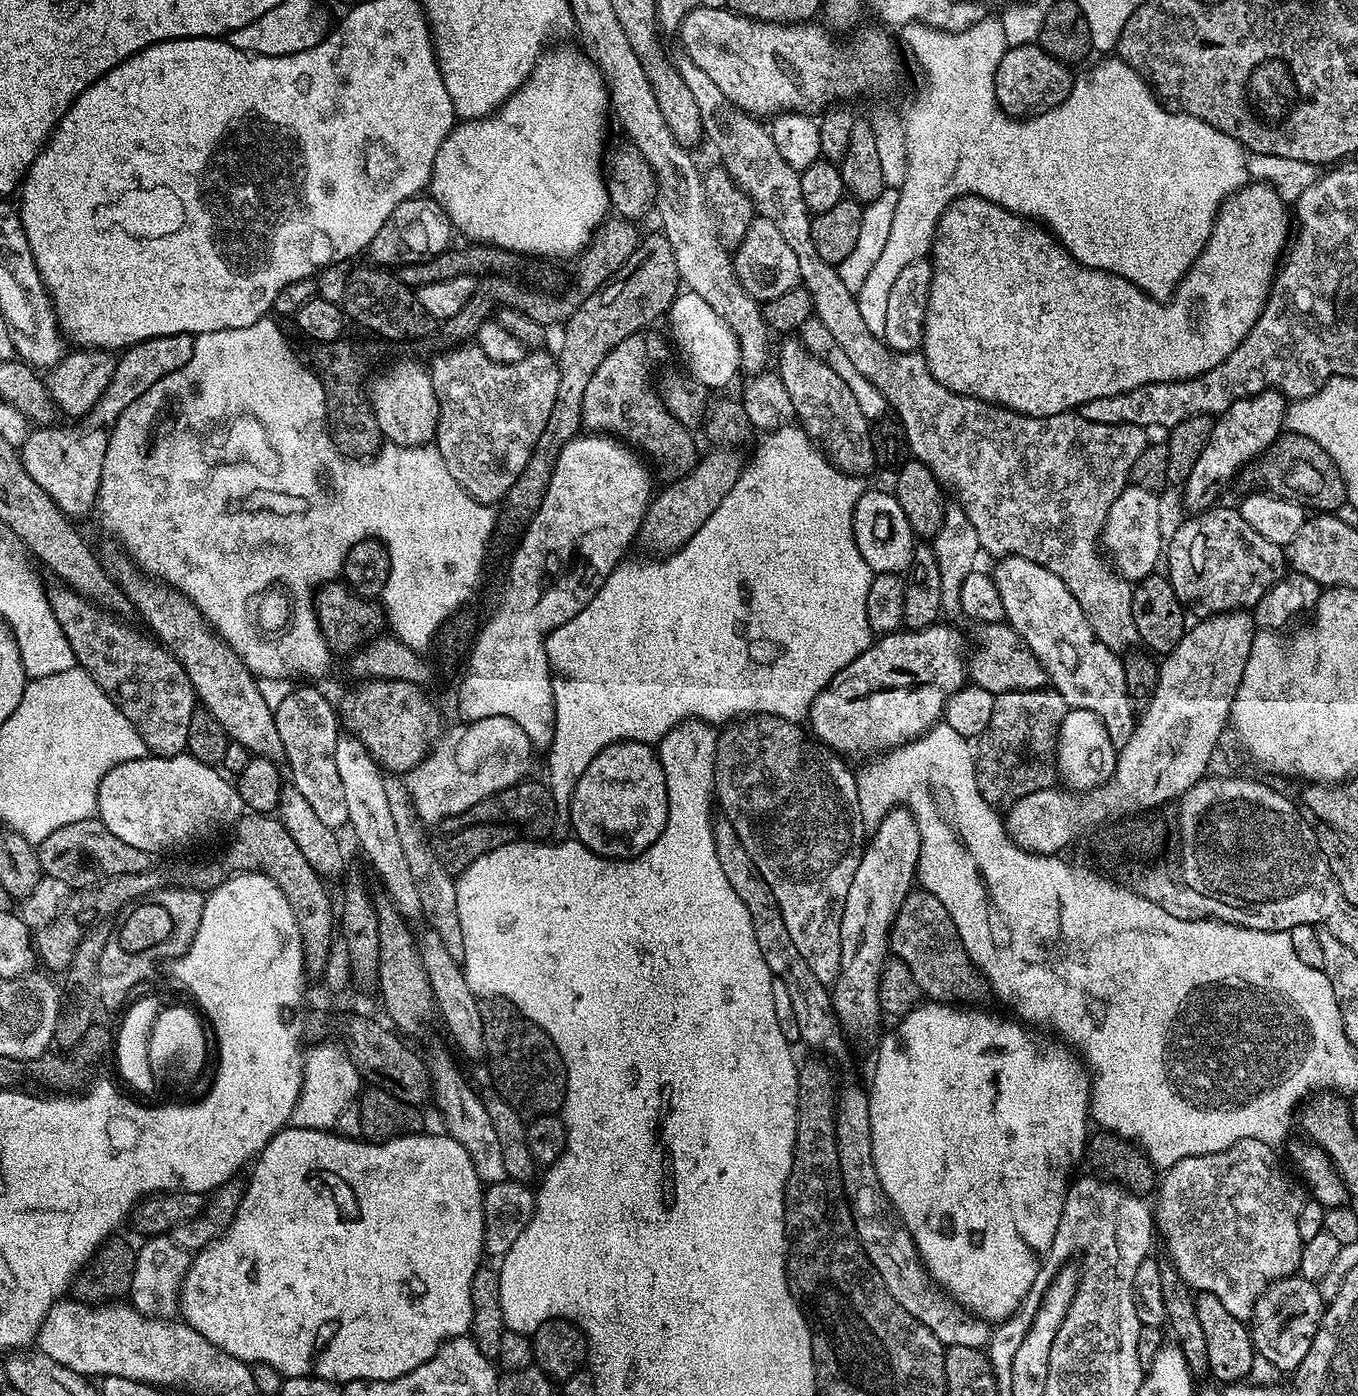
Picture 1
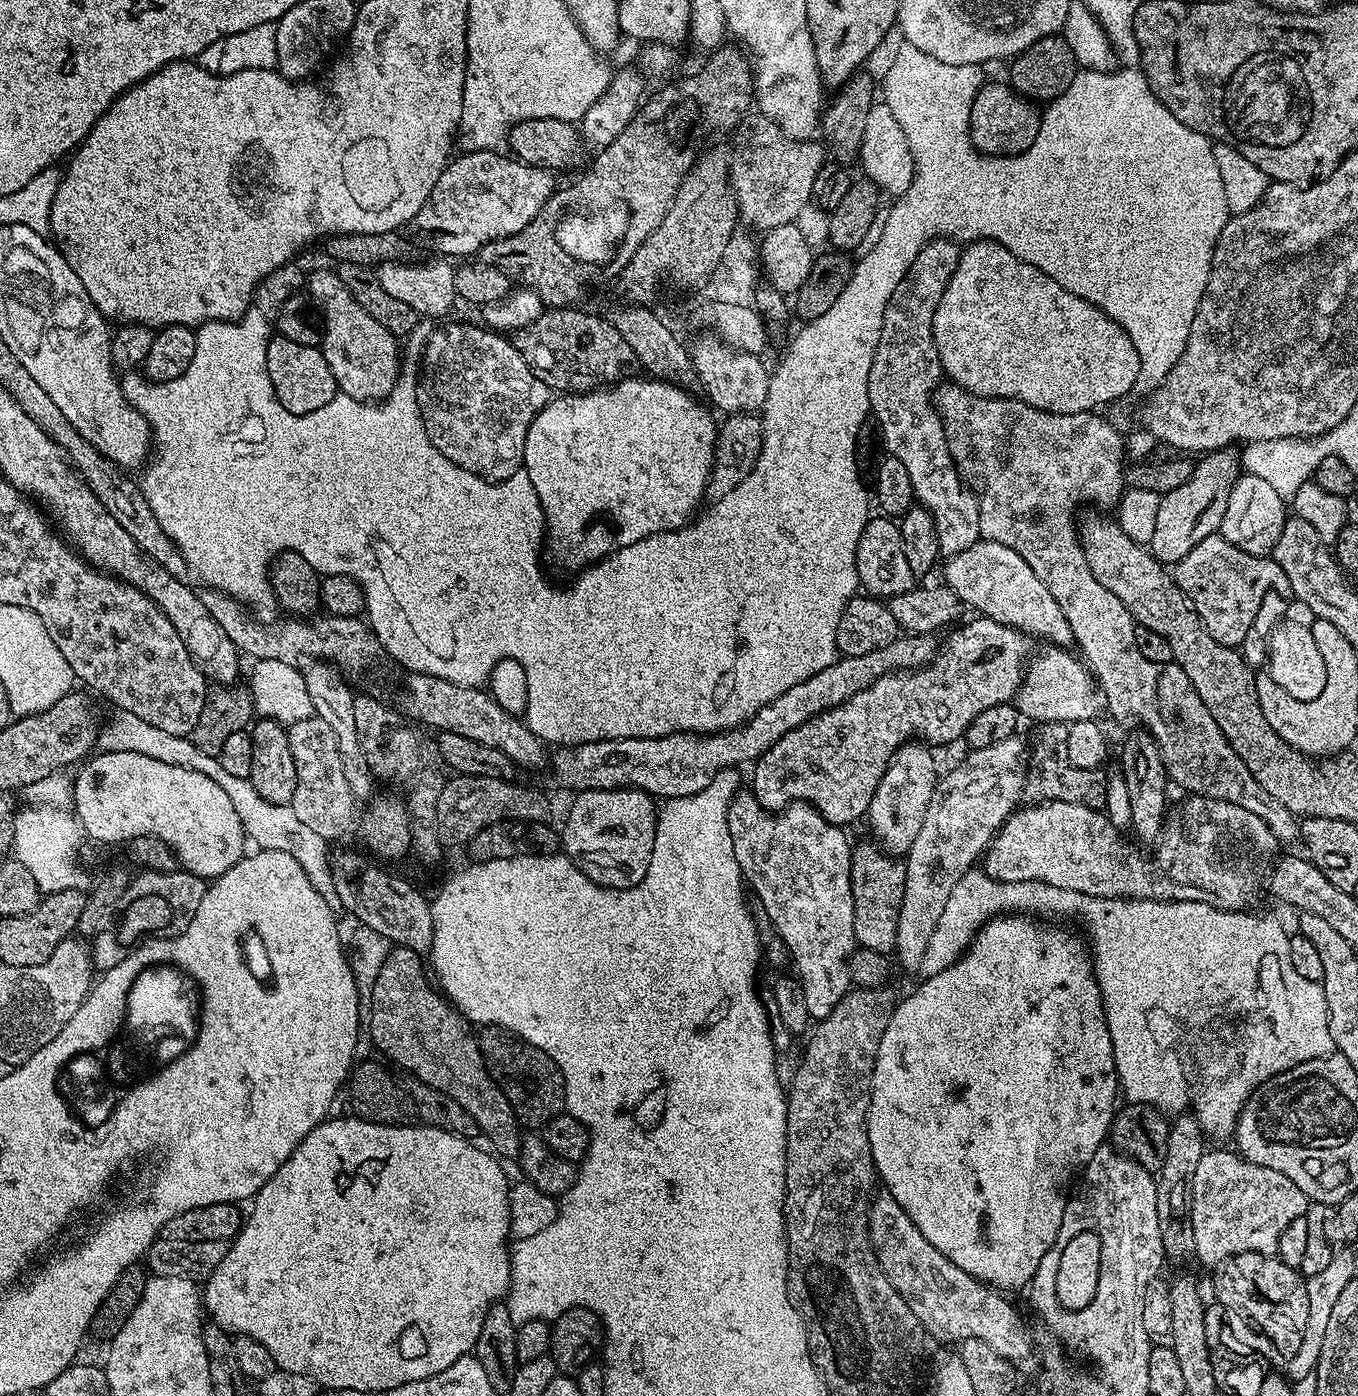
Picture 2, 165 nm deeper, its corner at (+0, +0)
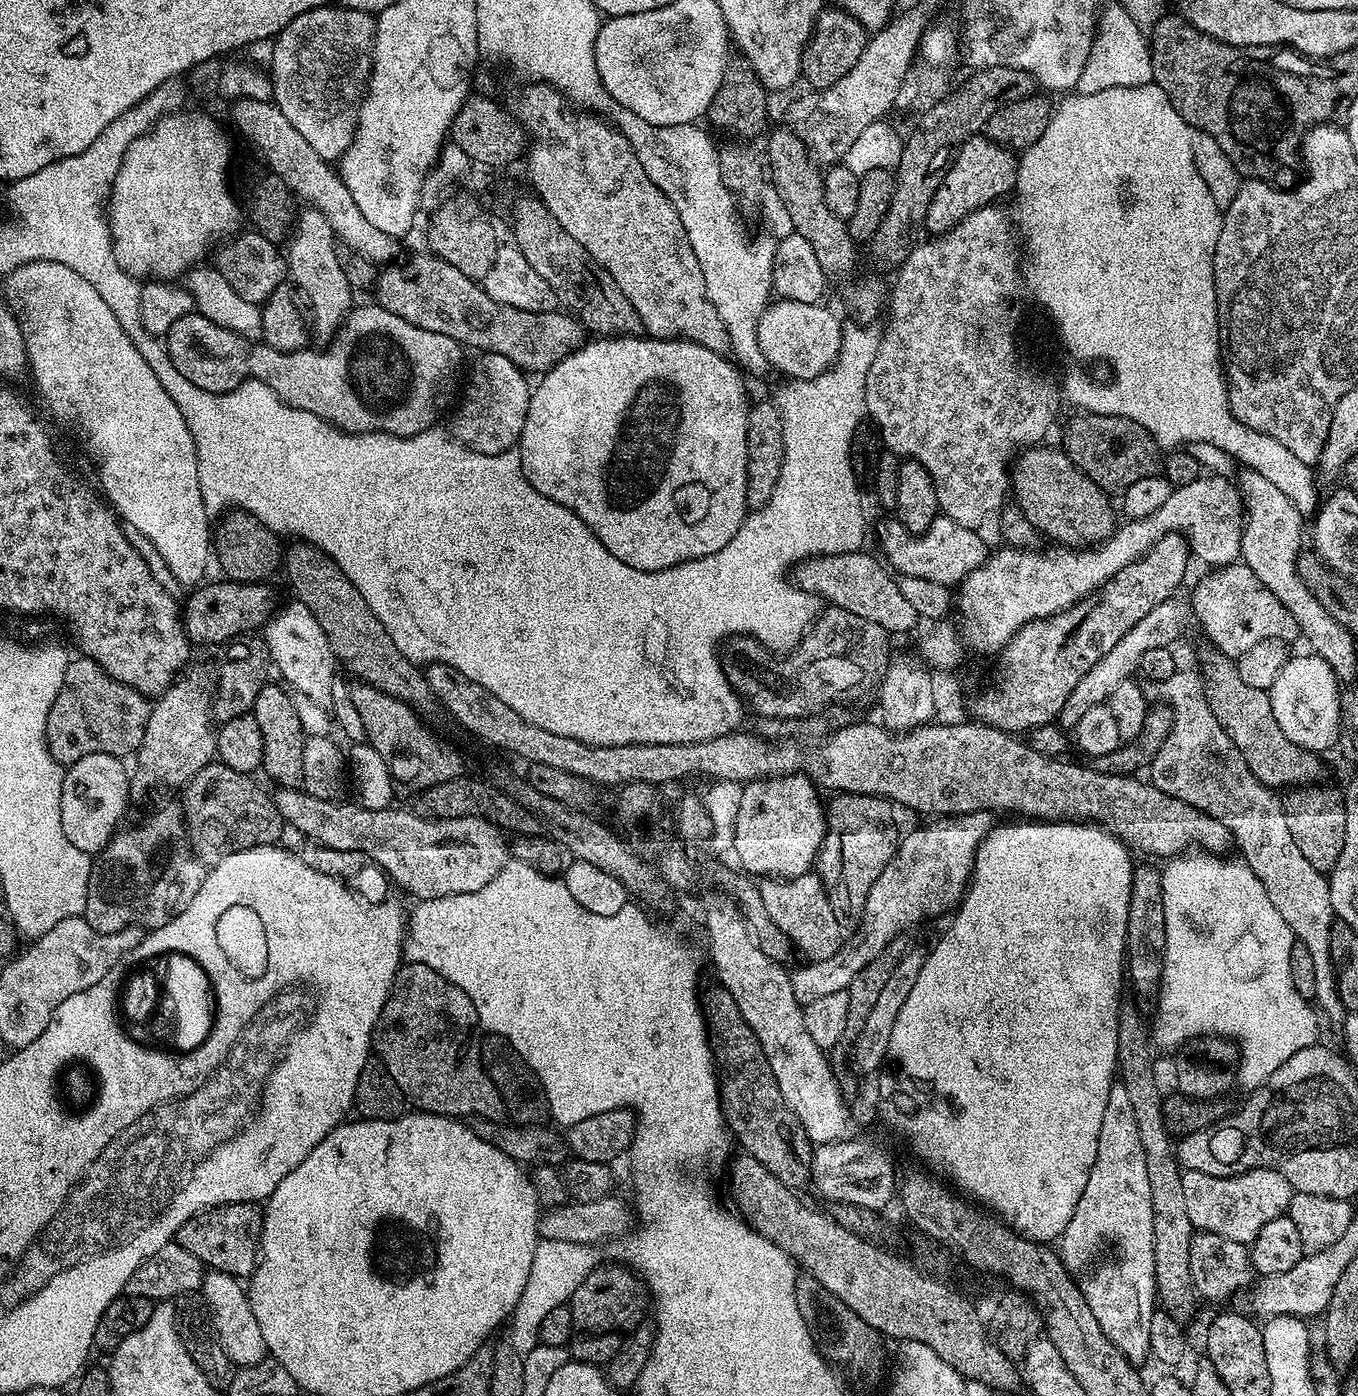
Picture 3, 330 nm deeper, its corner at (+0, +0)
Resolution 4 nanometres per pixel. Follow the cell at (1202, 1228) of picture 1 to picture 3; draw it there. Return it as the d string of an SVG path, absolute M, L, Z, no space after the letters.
M1255 1168L1240 1176L1211 1176L1190 1171L1185 1171L1183 1175L1187 1213L1194 1228L1222 1234L1222 1238L1230 1238L1245 1246L1258 1238L1266 1222L1287 1213L1294 1191L1280 1172L1269 1168Z

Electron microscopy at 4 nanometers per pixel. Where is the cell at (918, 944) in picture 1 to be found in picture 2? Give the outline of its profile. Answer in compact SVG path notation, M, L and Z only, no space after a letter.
M869 842L869 844L856 844L852 849L852 897L854 898L854 934L857 945L861 948L869 948L875 952L885 954L893 951L896 942L896 914L902 906L904 897L904 883L906 874L904 873L905 861L895 856L889 856L883 851L879 844Z

